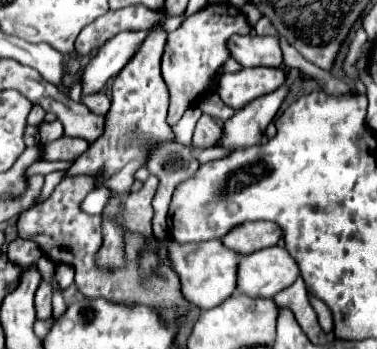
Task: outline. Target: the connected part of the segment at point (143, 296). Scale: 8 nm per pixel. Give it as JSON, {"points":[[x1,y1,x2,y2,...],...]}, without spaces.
{"points":[[75,176,75,178,61,180,61,184,53,190,53,194,43,204,37,204,19,214,19,220,17,220,19,238,25,238,25,240,33,238,33,242,39,244,39,248,49,260,75,266,75,284,79,292,87,298,105,298,117,304,143,304,153,308,165,324,173,324,175,320,185,316,191,310,191,304,183,300,179,278,167,264,167,252,159,248,159,254,163,260,161,266,157,268,153,276,143,276,135,264,145,240,143,236,131,234,125,228,122,212,117,222,123,230,124,242,127,244,127,266,119,272,105,272,97,268,95,252,101,246,101,216,89,216,79,208,81,200,91,190,95,190,95,182,89,176]]}

